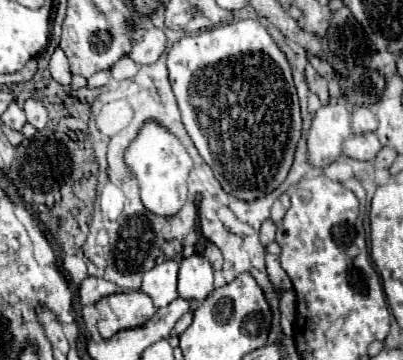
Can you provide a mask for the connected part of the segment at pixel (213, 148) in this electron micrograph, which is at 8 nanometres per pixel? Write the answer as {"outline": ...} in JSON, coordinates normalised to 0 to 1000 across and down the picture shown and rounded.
{"outline":[[[593,56],[593,61],[568,61],[558,72],[553,67],[533,72],[519,89],[489,89],[489,94],[459,100],[414,150],[414,189],[419,189],[419,222],[424,222],[424,239],[429,239],[429,256],[434,256],[439,283],[444,283],[444,306],[449,306],[449,322],[454,322],[459,361],[474,378],[484,411],[494,417],[504,444],[524,461],[524,472],[538,489],[538,500],[548,506],[553,528],[578,539],[583,550],[598,550],[598,556],[633,556],[633,550],[658,544],[663,533],[682,528],[707,500],[707,489],[712,489],[712,478],[727,456],[732,406],[747,383],[747,317],[742,317],[742,278],[737,278],[737,256],[732,256],[732,239],[727,239],[727,211],[722,211],[717,172],[712,172],[707,150],[677,117],[667,89],[658,83],[658,72],[648,72],[638,56]]]}

